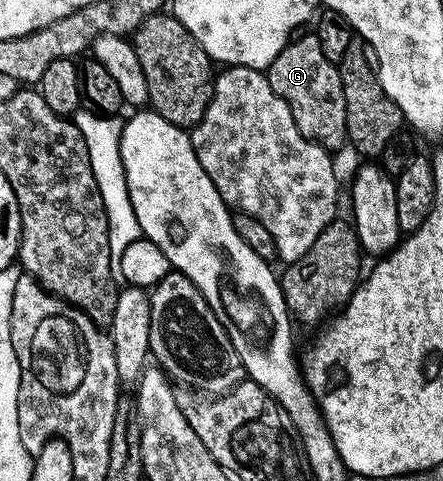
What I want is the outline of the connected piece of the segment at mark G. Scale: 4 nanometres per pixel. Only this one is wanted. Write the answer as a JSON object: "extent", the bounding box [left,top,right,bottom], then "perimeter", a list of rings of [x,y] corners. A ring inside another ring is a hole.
{"extent":[266,35,347,150],"perimeter":[[[317,35],[301,36],[291,39],[286,48],[280,50],[278,57],[270,63],[266,77],[272,90],[276,90],[276,94],[288,102],[300,134],[316,141],[321,148],[335,150],[347,143],[342,75],[338,73],[338,65],[324,58]]]}

